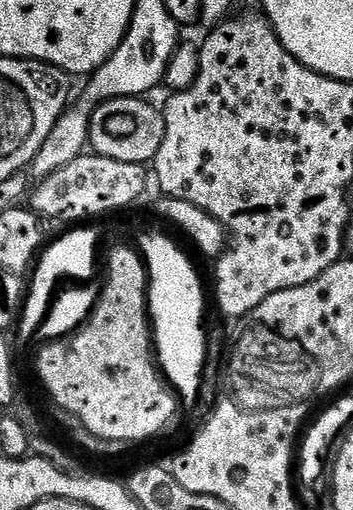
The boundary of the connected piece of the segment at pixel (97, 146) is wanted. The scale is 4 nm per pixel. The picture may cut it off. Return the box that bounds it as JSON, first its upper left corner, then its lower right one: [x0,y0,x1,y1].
[89,97,165,164]

